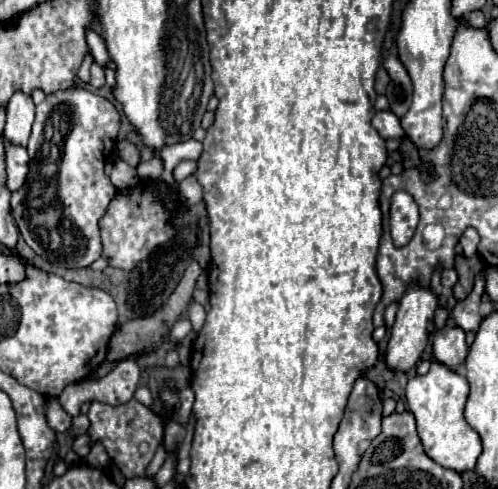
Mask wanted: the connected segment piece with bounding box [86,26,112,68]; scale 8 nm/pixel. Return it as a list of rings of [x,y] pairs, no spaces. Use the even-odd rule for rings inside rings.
[[[90,26],[86,28],[86,44],[88,44],[88,48],[90,48],[90,52],[92,52],[92,56],[94,56],[94,60],[96,60],[98,64],[106,64],[106,66],[112,68],[112,62],[108,60],[108,52],[106,52],[106,48],[104,48],[102,38],[100,38],[98,32],[94,32]]]

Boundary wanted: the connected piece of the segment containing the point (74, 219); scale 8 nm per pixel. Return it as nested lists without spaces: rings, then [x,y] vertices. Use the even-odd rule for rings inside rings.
[[[78,84],[48,94],[42,104],[36,106],[36,120],[28,140],[30,172],[20,190],[12,192],[10,208],[16,228],[24,242],[46,262],[64,268],[80,270],[88,268],[102,256],[100,242],[100,218],[106,214],[108,204],[116,196],[116,188],[110,182],[110,172],[116,158],[116,136],[120,128],[120,112],[106,98],[92,94]]]

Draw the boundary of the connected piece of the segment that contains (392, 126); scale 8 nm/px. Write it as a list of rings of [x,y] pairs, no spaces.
[[[376,112],[372,118],[374,128],[378,130],[378,134],[386,140],[386,138],[396,138],[400,140],[404,136],[404,130],[400,126],[400,120],[396,114],[392,112]]]

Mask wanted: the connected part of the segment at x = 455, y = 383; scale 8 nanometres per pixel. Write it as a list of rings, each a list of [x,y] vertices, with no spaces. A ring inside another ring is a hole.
[[[432,362],[428,374],[414,376],[406,386],[408,408],[416,418],[418,436],[426,454],[444,468],[456,472],[474,470],[476,456],[480,456],[480,436],[464,420],[464,404],[468,398],[468,380],[464,374],[450,370],[440,362]]]

